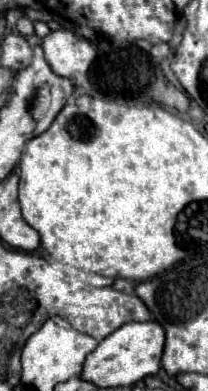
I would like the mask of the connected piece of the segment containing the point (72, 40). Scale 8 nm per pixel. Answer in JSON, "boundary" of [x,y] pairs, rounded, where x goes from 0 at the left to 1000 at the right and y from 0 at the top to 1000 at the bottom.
{"boundary":[[[308,72],[240,77],[231,92],[202,97],[202,128],[260,184],[317,199],[346,199],[356,189],[413,189],[462,143],[462,128],[423,102]]]}

